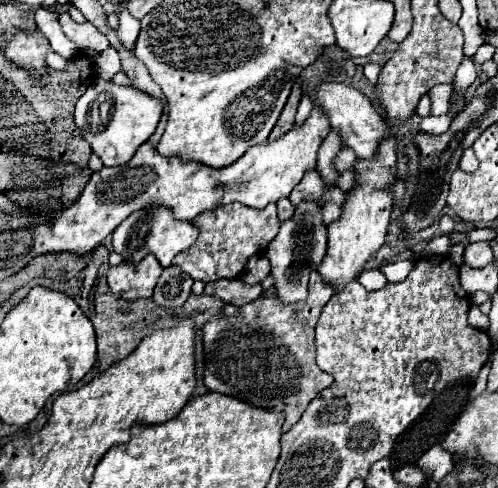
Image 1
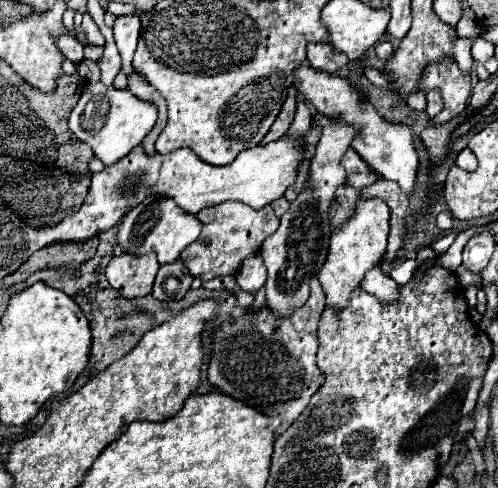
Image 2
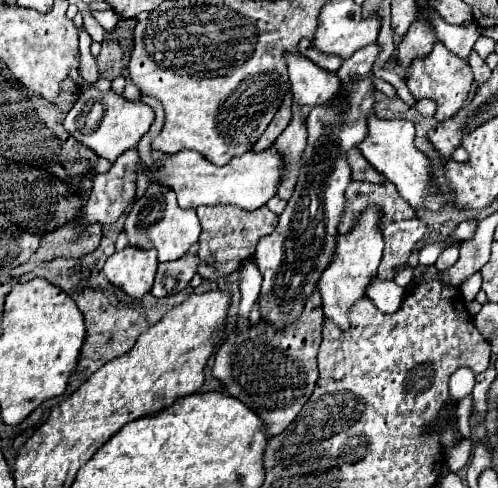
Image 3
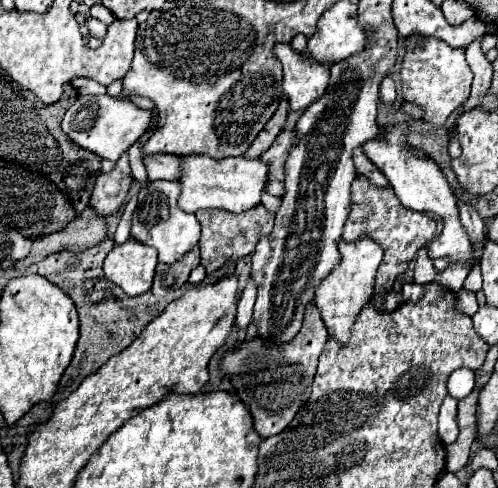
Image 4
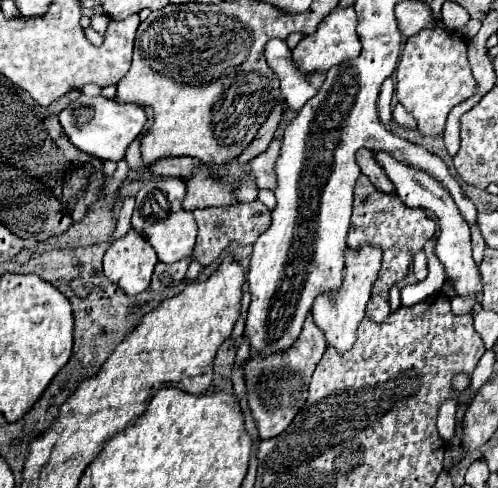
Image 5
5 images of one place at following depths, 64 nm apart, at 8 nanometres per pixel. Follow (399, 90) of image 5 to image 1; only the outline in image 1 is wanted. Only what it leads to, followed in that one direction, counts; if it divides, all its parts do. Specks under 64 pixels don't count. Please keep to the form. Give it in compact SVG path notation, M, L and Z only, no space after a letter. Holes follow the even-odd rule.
M444 114L444 116L428 116L428 118L422 118L420 122L420 132L426 132L426 134L442 134L444 130L448 130L450 122L452 122L452 114Z

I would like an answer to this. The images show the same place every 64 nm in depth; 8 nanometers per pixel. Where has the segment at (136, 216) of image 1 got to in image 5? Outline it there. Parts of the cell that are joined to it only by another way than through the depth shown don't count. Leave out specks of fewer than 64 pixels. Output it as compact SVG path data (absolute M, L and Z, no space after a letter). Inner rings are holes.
M156 178L140 188L136 194L136 208L132 214L132 228L148 240L148 244L158 252L158 260L172 264L184 256L192 256L196 244L196 220L192 212L186 212L180 204L186 192L186 184L180 178Z

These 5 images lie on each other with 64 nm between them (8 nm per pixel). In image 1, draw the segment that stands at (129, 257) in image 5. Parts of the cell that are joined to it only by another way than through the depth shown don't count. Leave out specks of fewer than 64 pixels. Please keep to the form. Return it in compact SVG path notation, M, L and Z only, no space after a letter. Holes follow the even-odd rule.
M146 256L140 264L120 264L110 268L108 272L108 286L110 292L124 300L138 300L138 298L152 298L154 286L162 274L162 266L154 256Z

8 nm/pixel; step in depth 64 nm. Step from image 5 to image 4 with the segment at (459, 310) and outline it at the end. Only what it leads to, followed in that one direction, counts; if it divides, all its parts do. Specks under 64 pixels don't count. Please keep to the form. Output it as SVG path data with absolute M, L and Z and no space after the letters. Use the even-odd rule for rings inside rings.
M460 290L458 292L458 308L460 312L468 314L468 316L474 316L476 310L478 310L478 302L476 302L476 296L466 292L466 290Z

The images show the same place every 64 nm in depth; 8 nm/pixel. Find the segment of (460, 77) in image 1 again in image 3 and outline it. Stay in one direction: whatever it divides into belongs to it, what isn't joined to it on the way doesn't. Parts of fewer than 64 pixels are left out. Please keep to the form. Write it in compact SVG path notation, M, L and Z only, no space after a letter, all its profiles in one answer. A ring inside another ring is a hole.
M430 10L430 12L432 12L432 24L436 28L436 34L444 42L444 46L452 54L456 54L458 58L462 58L462 60L468 62L470 50L472 50L474 42L480 36L480 28L476 24L470 24L468 28L464 28L464 26L450 26L434 10Z

